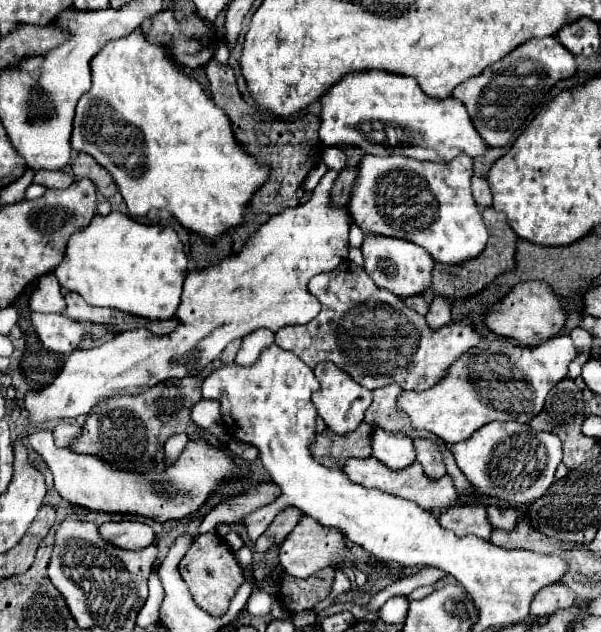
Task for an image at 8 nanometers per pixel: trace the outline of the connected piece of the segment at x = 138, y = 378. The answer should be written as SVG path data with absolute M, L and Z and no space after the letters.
M327 171L307 203L273 215L239 255L223 259L217 267L189 273L175 313L179 327L169 335L131 329L99 347L73 351L51 385L25 397L29 421L43 423L87 415L95 403L121 391L147 389L165 379L197 375L233 339L243 339L259 327L277 333L281 327L303 325L315 319L321 305L307 291L309 279L335 269L349 253L351 215L347 207L329 207L335 179L337 173Z

